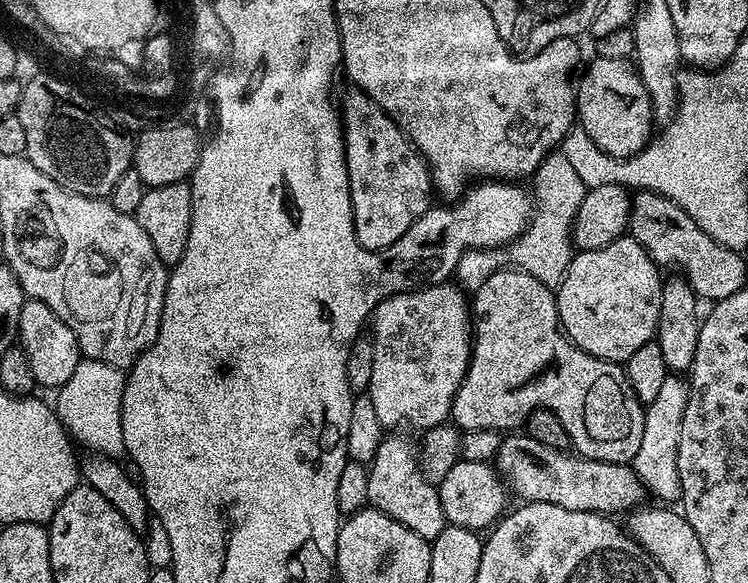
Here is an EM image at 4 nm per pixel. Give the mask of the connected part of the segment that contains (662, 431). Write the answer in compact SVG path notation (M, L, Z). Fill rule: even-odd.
M670 374L662 382L658 398L647 404L644 410L642 442L638 454L634 454L632 468L644 483L645 489L657 496L657 501L673 502L680 499L680 479L678 478L678 434L682 434L682 414L686 414L688 401L687 383L677 375Z

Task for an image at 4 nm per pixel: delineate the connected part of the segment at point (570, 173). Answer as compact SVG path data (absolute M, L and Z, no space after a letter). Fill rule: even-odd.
M555 148L536 168L532 182L533 214L528 228L523 232L528 236L528 248L574 248L573 220L587 192L583 180L562 150Z

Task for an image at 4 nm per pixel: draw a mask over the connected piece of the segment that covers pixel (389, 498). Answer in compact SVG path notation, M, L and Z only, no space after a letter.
M400 434L385 435L367 469L366 494L371 507L394 518L394 522L402 522L406 530L414 530L414 534L423 540L431 542L438 538L438 534L442 534L446 521L442 514L439 487L423 476L417 453L412 453L411 446Z

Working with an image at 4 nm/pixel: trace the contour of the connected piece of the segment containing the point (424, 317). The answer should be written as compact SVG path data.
M452 282L442 284L429 284L423 288L417 288L410 292L400 292L397 296L386 298L376 307L375 312L370 316L370 339L374 346L374 374L370 374L370 386L367 396L374 402L374 414L378 414L378 422L386 430L400 430L403 424L409 424L418 430L430 429L443 425L452 415L452 403L454 394L458 394L458 386L464 381L464 375L468 369L468 363L472 357L472 341L474 339L474 325L472 323L472 313L470 311L470 300L463 288Z

